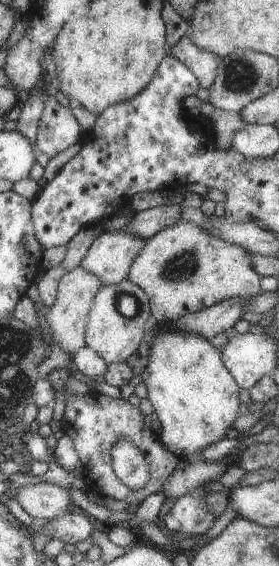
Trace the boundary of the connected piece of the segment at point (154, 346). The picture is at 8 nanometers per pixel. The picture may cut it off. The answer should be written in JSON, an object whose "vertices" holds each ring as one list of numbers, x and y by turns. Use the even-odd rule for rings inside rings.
{"vertices":[[165,330,157,334,155,340,151,342,150,354,150,362,140,376,145,386,147,399,153,406,160,424,159,440,163,442,167,452,177,455,178,458,198,457,201,449,219,440,219,434,223,438,225,430,237,418,238,384,233,382,234,378,222,362,219,350,211,346,208,340,199,334,191,334,191,332,179,334,179,330]]}

